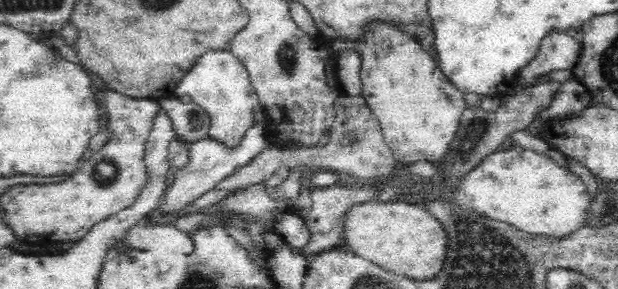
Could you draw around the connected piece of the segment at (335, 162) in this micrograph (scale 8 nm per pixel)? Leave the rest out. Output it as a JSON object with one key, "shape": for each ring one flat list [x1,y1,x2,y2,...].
{"shape":[[341,93,334,101,335,119,330,130,330,138,324,146,287,148,270,147,256,154,246,164,240,166,236,172,222,180,215,188,220,190,238,190,256,184,263,184,269,177,275,174,279,168,298,168,308,166,308,169,330,171,334,174,342,174,346,179,378,178,387,176,395,169,397,161,387,146,381,126,376,120,372,109,367,105,366,99,360,95,348,95]]}

